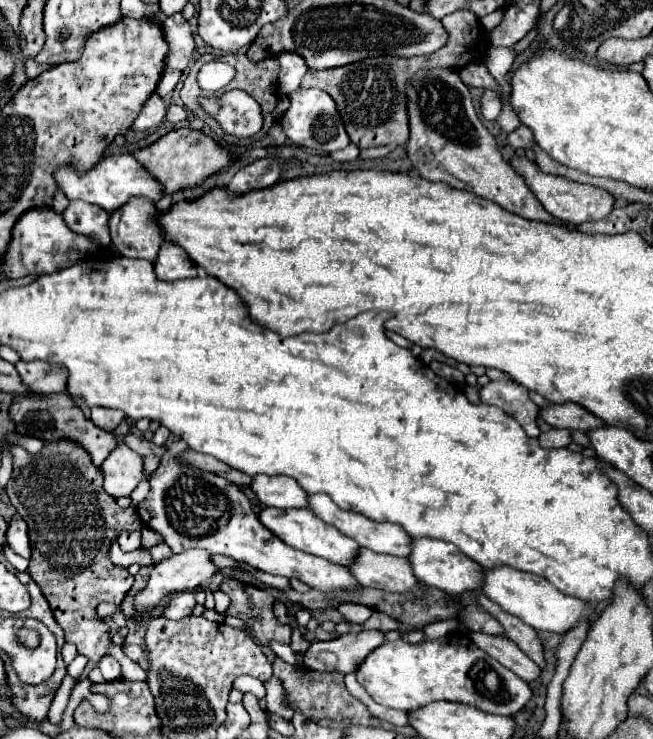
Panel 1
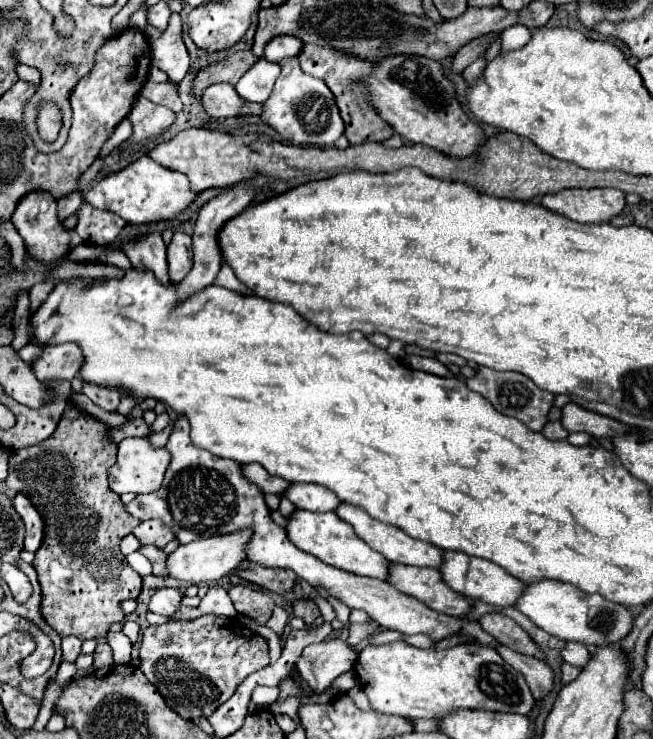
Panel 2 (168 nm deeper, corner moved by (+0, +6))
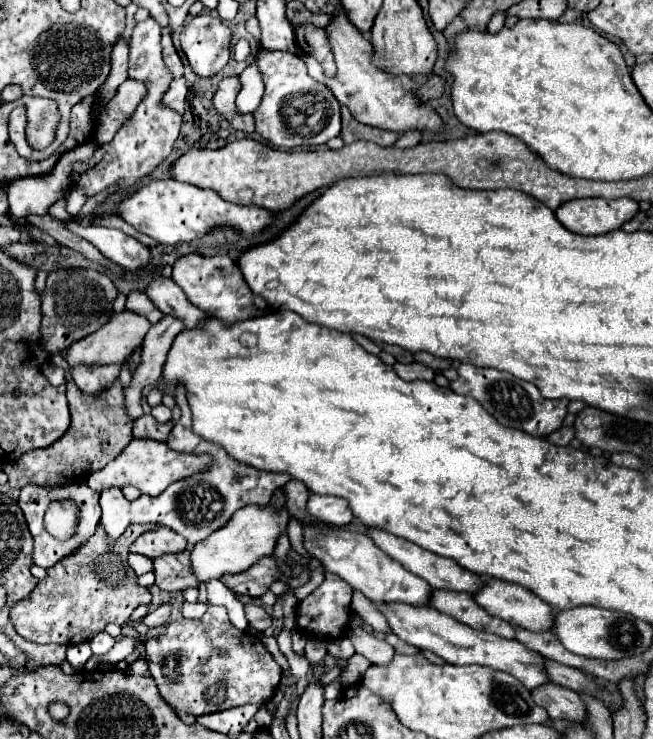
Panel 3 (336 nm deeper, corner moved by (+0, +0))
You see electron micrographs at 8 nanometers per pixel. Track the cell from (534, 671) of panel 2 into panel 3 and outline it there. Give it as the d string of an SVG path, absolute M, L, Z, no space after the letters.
M553 682L533 688L531 698L535 704L545 708L551 718L563 718L569 722L577 722L587 716L585 704L577 696L577 692L573 692L565 686L557 686Z

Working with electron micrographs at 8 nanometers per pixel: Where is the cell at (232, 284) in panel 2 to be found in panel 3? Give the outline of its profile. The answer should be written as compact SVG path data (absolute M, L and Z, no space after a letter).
M195 252L183 254L173 264L173 276L171 278L175 280L177 286L181 286L181 290L185 292L185 296L189 298L191 304L201 308L203 312L217 314L225 324L233 324L233 322L261 316L261 314L269 312L267 302L249 290L237 264L229 256L216 255L205 258L205 256L199 256Z

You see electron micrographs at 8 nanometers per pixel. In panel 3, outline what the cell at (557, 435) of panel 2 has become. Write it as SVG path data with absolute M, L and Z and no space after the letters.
M559 428L557 432L553 432L553 434L549 434L547 436L547 440L551 442L551 444L557 444L557 446L567 446L571 440L573 440L573 436L575 436L575 430L573 428Z

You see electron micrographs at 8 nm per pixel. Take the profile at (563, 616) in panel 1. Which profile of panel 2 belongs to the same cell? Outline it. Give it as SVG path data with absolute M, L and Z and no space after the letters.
M541 580L529 584L515 608L521 610L533 624L563 642L581 642L585 646L599 648L603 644L619 644L633 628L633 614L625 606L609 602L599 594L585 594L565 582Z

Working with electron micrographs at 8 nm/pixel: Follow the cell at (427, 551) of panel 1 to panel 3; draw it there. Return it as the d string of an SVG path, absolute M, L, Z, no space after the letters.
M489 578L489 580L485 580L485 586L481 586L477 594L473 594L473 600L479 606L483 606L491 616L505 620L511 626L521 626L521 628L527 628L533 632L541 632L541 630L549 630L553 624L553 608L549 604L545 604L539 596L529 592L527 588L513 584L513 582Z

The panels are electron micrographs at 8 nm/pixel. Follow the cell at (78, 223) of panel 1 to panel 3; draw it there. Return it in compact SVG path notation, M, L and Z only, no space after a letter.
M87 226L87 228L81 228L81 232L83 234L79 236L91 242L103 256L107 256L111 262L127 270L137 270L139 266L145 266L149 260L149 248L121 230Z

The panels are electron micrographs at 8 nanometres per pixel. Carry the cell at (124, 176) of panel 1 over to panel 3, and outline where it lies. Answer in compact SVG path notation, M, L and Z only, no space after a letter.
M151 180L151 184L131 192L117 206L117 216L131 224L135 230L151 236L159 244L179 244L201 238L215 226L235 226L243 234L255 234L271 224L273 214L259 206L241 206L221 200L213 190L201 190L193 184L179 180Z

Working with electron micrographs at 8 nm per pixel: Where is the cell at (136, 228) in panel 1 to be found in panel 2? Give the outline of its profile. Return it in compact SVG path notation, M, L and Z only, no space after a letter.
M147 232L139 240L129 240L123 244L123 252L127 254L135 270L149 270L165 286L171 284L167 276L167 252L161 234Z

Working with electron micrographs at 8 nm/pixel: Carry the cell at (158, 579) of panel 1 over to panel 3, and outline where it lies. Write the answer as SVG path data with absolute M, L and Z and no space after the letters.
M269 504L267 508L245 508L243 512L237 512L237 516L233 516L225 528L213 532L213 536L201 540L201 544L191 550L191 574L195 574L201 584L205 584L207 580L221 578L223 574L245 572L245 568L253 566L259 558L273 554L279 534L285 532L287 520L289 514L285 508L275 512Z

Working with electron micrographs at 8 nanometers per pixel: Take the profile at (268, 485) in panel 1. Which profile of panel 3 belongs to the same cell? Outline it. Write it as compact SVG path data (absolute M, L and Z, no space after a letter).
M311 494L307 502L307 514L325 524L345 524L347 526L349 522L353 522L353 514L349 512L347 502L337 496Z

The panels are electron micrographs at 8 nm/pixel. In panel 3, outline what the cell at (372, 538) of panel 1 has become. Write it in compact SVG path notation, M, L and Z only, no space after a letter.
M367 526L365 528L365 536L371 538L373 544L379 550L383 550L387 556L391 556L403 568L409 568L409 572L413 572L413 574L421 576L423 580L427 580L431 584L431 588L445 588L445 590L457 590L457 592L471 592L473 594L481 586L481 582L483 582L481 576L477 576L473 572L469 574L457 562L453 562L449 558L443 558L443 556L437 556L437 554L433 554L433 552L429 552L429 550L425 550L425 548L409 542L409 540L403 540L399 536L393 536L391 532L387 532L387 530L379 528L379 526L375 526L375 528L373 526Z

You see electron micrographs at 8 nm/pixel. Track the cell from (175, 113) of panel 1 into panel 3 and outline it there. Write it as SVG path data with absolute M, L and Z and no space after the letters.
M183 78L173 80L171 86L169 86L169 90L167 90L165 96L163 96L163 100L165 100L163 104L165 104L167 108L171 108L171 110L175 110L177 114L183 116L183 112L185 112L185 96L187 96L185 80L183 80Z

